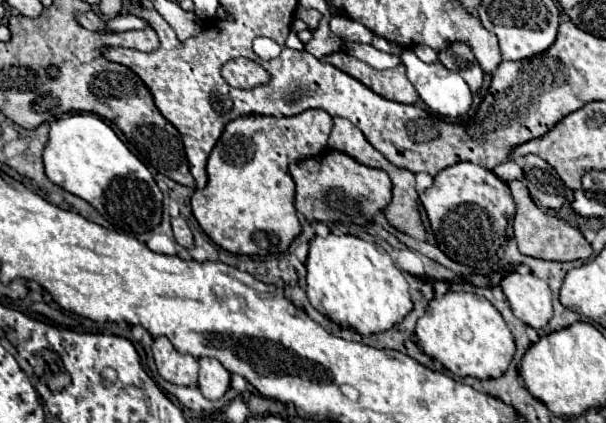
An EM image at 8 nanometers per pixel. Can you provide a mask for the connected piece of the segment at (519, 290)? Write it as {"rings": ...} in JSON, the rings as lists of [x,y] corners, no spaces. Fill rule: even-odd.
{"rings":[[[517,271],[507,273],[501,281],[501,289],[517,319],[533,329],[541,329],[553,317],[551,291],[545,281],[533,273],[521,275]]]}

